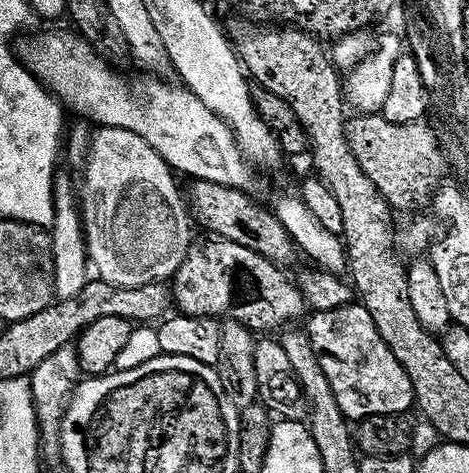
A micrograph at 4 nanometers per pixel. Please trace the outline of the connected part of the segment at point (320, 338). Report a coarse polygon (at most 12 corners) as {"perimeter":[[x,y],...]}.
{"perimeter":[[351,304],[304,331],[348,420],[407,413],[412,380]]}

